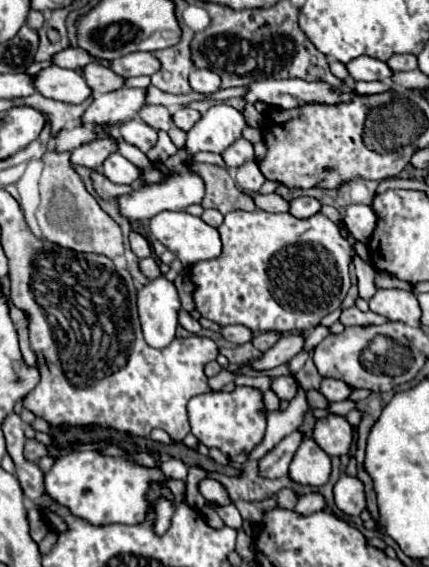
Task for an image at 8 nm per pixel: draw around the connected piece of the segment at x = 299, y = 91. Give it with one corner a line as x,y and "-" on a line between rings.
288,78
288,80
264,80
258,84
250,84
248,86
248,94
244,96
248,102
256,102
262,100
274,108
298,108
298,106
306,106
306,104
340,104
340,102
352,102
356,96
370,96
370,94
380,94
390,90
390,86
382,84
382,82
342,82
338,86
332,86
324,80
302,80
302,78

